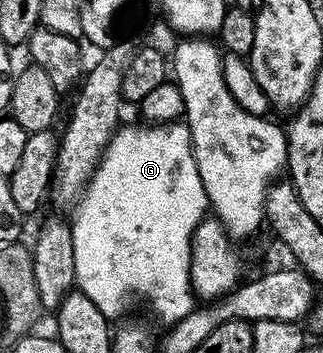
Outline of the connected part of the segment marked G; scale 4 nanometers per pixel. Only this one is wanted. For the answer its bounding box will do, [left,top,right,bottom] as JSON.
[70,120,209,324]

